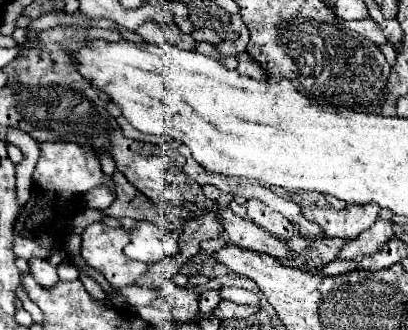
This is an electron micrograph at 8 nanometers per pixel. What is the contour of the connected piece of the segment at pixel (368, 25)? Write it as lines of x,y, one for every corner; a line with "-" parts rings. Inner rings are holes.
371,17
361,19
361,21
343,21
343,19
341,19
341,21
339,21
339,25
343,25
343,27
351,29
351,31
355,31
355,33
363,35
363,37
367,37
369,41
373,41
373,43
377,43
377,45
383,45
383,43
385,43
383,31
379,29
379,25
377,25

